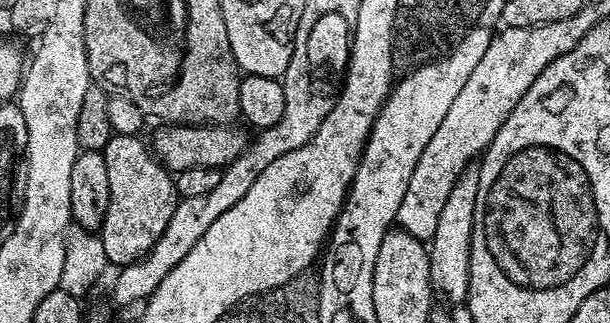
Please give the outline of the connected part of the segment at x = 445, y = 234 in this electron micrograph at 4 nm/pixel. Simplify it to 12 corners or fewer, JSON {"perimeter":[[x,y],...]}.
{"perimeter":[[477,162],[459,175],[430,240],[433,288],[468,296]]}

